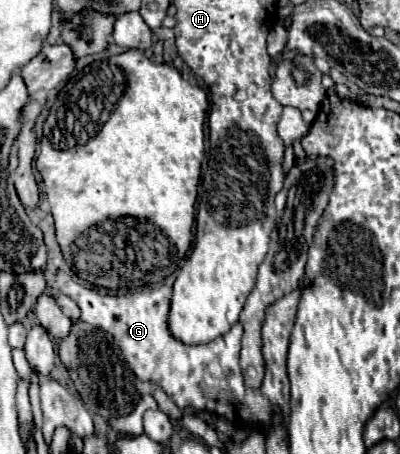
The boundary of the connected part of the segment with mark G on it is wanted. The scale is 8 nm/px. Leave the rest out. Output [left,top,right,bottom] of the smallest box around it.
[54,272,300,426]

